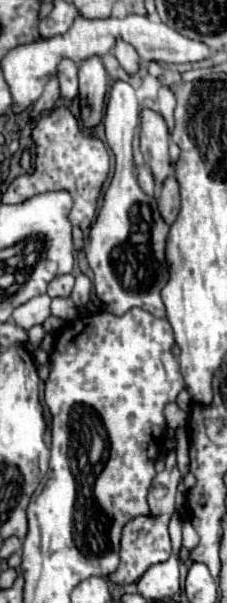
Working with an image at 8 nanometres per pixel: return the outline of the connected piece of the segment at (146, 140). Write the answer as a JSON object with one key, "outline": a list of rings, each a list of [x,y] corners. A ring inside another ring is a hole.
{"outline":[[[143,108],[141,110],[141,152],[145,162],[151,166],[157,182],[163,182],[173,172],[167,144],[169,144],[169,128],[165,118],[151,108]]]}

